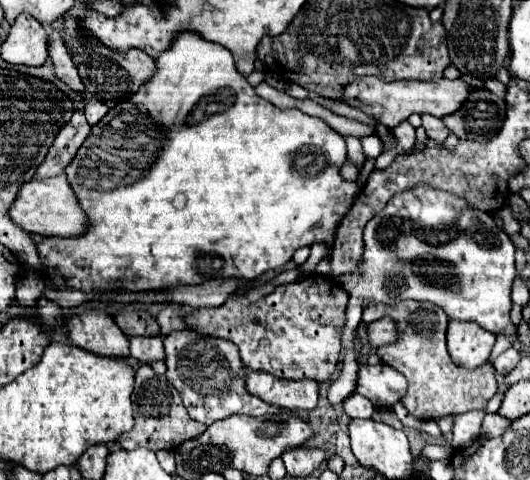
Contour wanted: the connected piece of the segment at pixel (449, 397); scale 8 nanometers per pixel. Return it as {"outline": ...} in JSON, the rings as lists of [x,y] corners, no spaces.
{"outline":[[[400,301],[398,305],[366,305],[364,323],[376,321],[380,317],[392,317],[396,321],[398,339],[392,345],[378,347],[380,359],[400,371],[408,379],[408,391],[400,403],[416,419],[428,421],[446,415],[458,415],[472,409],[484,409],[496,393],[496,375],[490,363],[468,371],[452,363],[446,351],[446,327],[448,315],[442,307],[420,301]]]}

